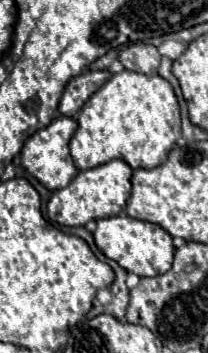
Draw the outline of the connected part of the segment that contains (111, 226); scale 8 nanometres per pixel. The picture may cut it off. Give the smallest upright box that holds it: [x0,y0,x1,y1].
[92,213,174,277]

